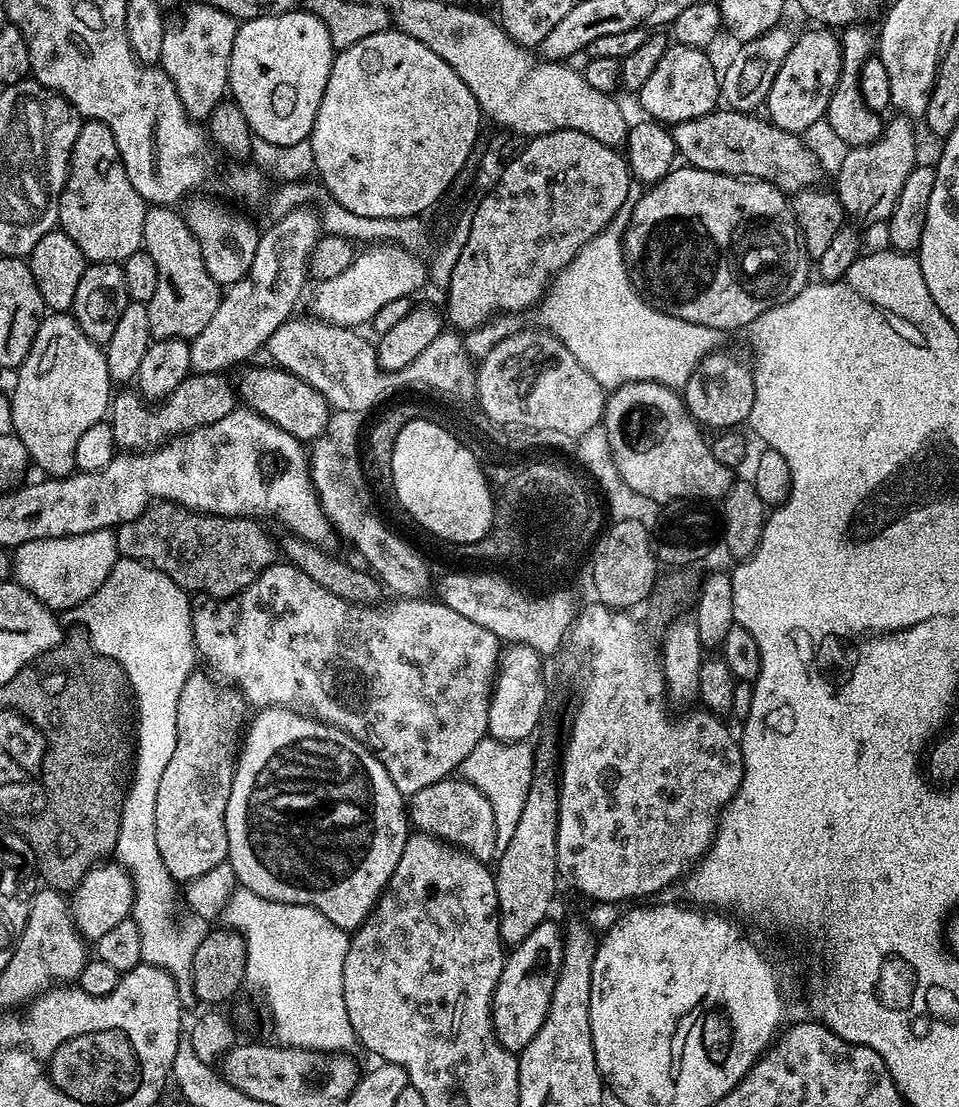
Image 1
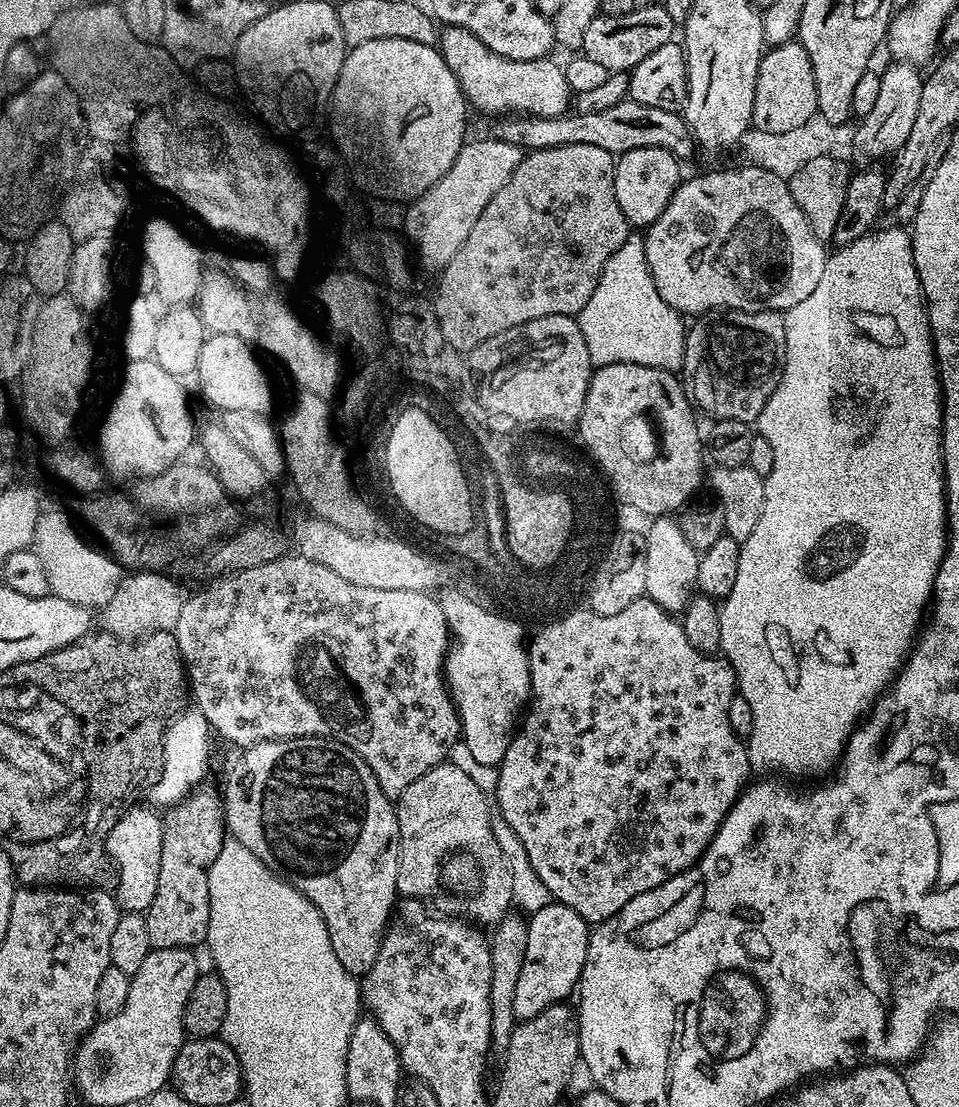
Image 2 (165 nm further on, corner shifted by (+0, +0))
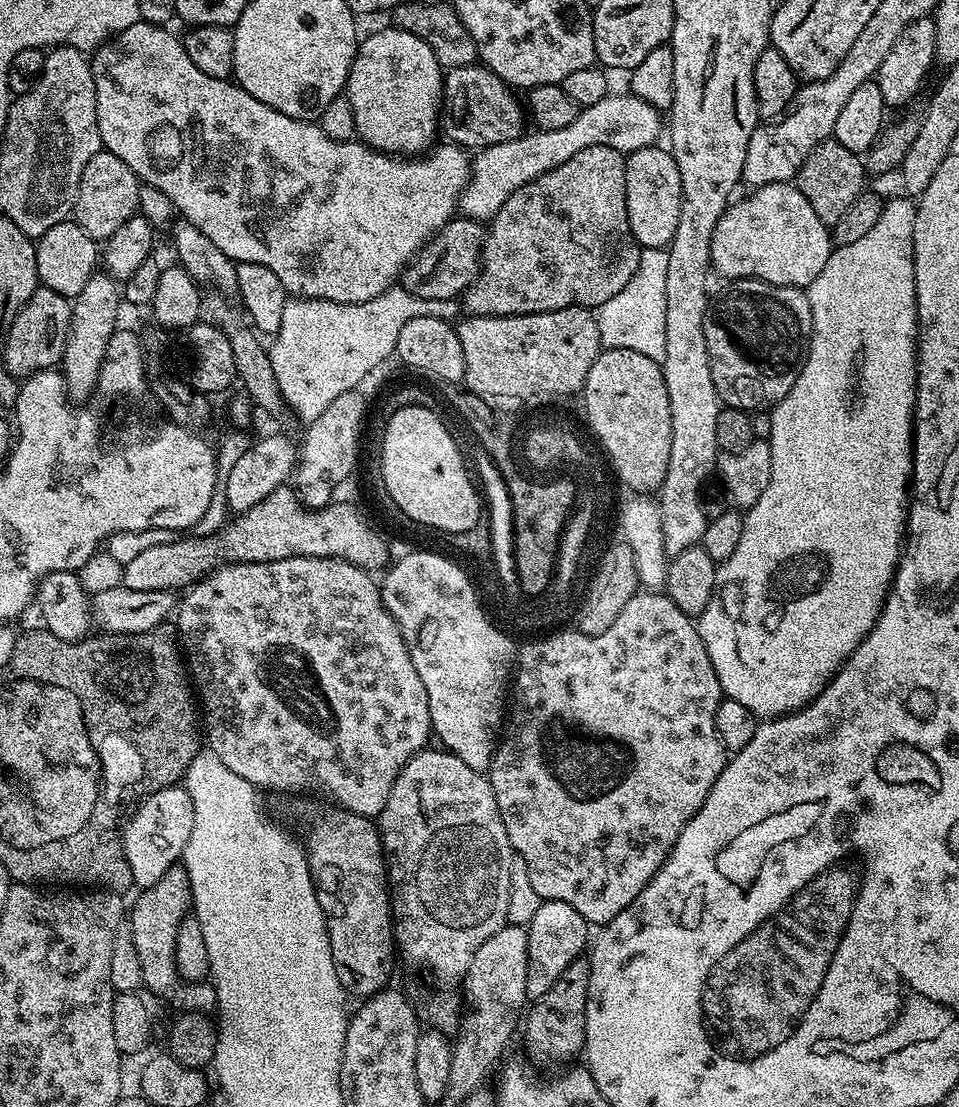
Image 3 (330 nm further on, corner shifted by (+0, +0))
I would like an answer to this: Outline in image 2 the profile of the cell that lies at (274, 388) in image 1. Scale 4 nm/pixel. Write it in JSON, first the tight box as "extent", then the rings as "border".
{"extent":[194,333,272,416],"border":[[[211,333],[205,337],[205,340],[202,344],[201,351],[198,354],[198,363],[194,370],[194,380],[198,382],[198,388],[201,394],[204,396],[205,400],[210,402],[212,405],[218,407],[219,411],[248,411],[252,413],[256,413],[258,415],[266,416],[272,408],[272,380],[270,377],[267,376],[263,366],[260,364],[260,359],[255,352],[255,349],[249,347],[248,344],[242,342],[240,338],[235,337],[232,334],[218,334],[218,333]]]}

